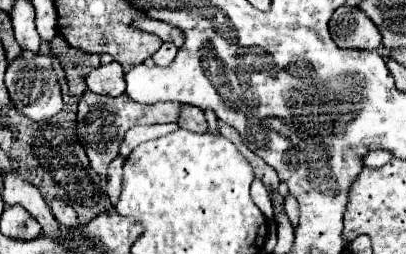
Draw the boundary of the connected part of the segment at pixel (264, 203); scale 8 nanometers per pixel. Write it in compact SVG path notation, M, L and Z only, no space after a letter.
M259 179L253 181L251 185L251 197L255 201L255 205L263 211L263 215L267 219L273 219L273 207L271 207L271 199L269 199L269 191L263 187L263 183Z

